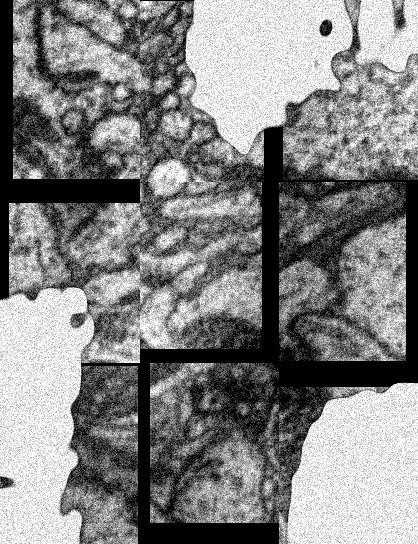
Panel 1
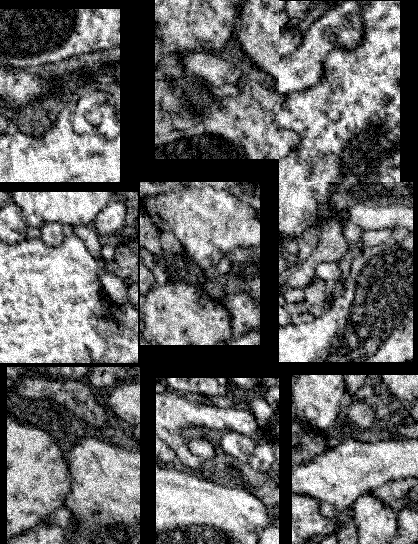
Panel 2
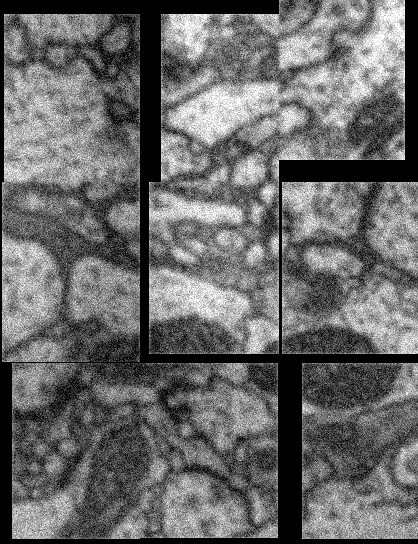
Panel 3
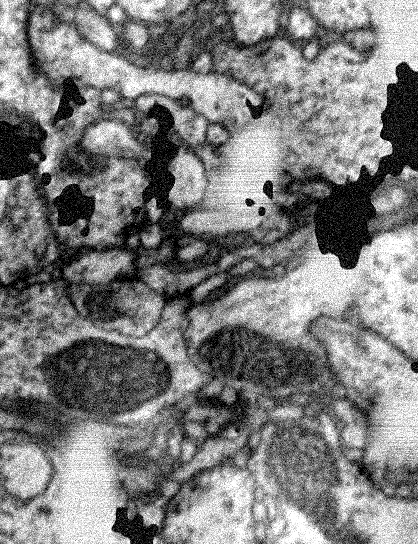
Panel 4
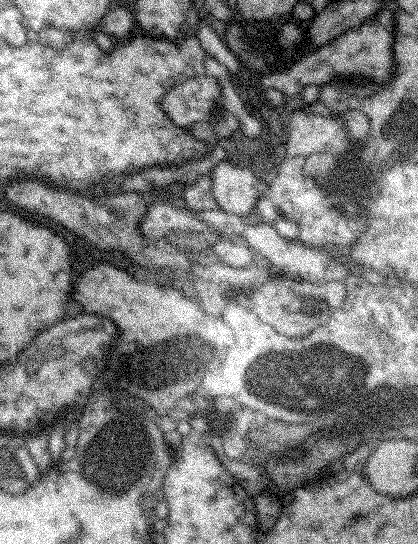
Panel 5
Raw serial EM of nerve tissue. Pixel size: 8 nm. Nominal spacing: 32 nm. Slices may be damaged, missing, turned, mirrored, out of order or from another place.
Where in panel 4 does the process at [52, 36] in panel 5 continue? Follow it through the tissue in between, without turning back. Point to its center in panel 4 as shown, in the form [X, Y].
[360, 41]

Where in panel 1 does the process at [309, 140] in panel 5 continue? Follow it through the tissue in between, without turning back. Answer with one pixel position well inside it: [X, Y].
[123, 132]

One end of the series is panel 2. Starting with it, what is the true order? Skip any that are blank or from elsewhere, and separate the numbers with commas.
2, 3, 4, 1, 5

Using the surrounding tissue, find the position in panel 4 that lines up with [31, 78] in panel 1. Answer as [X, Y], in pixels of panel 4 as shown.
[18, 81]

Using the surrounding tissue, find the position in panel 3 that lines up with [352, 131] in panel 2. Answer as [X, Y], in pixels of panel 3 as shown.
[357, 108]

